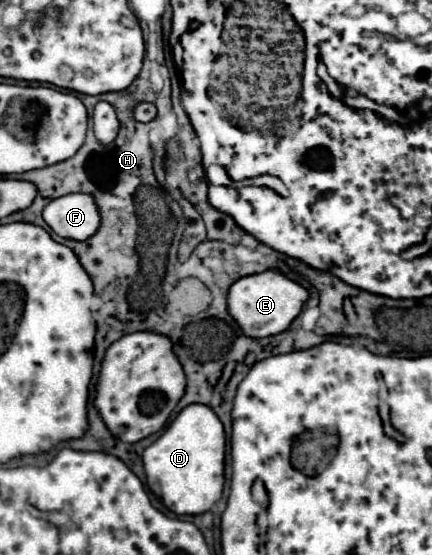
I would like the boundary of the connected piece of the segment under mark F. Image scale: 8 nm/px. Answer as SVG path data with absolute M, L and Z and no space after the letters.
M66 194L42 210L44 222L62 238L88 240L100 226L98 206L92 196Z

